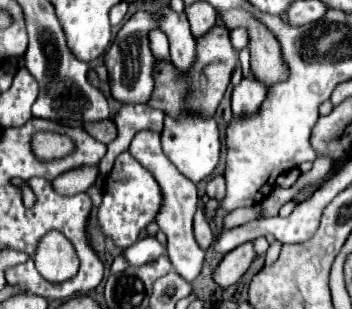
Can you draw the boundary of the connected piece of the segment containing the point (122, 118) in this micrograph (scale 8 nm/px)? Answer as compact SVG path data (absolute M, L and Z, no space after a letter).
M146 104L122 106L120 112L114 116L114 124L118 128L118 136L108 144L108 152L106 152L104 160L100 162L100 174L104 174L104 176L112 170L114 158L130 146L136 132L140 132L140 130L162 132L164 112L150 108Z

